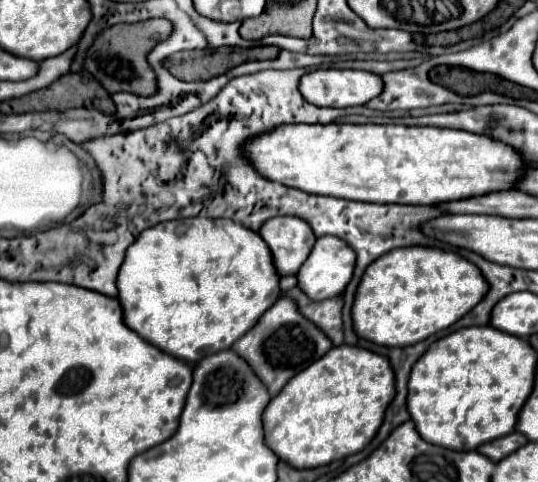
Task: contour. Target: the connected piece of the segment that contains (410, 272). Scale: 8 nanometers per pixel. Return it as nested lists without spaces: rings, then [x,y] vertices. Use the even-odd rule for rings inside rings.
[[[409,246],[409,248],[397,248],[383,258],[377,258],[373,264],[367,266],[363,280],[357,288],[355,304],[353,304],[353,324],[355,332],[381,346],[409,346],[417,344],[451,324],[455,324],[459,318],[463,318],[473,306],[481,302],[481,298],[487,294],[489,286],[483,278],[481,270],[477,270],[475,264],[465,260],[453,250],[443,248],[431,248],[431,246]]]

